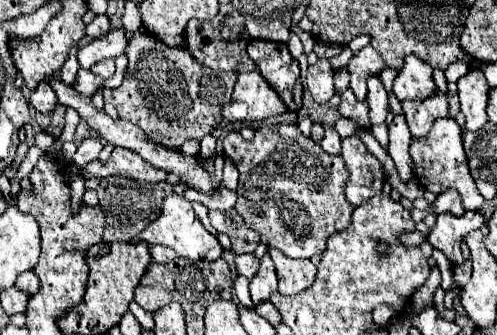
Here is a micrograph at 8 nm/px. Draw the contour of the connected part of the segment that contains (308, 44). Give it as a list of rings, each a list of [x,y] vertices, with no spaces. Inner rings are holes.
[[[292,26],[291,31],[294,32],[301,39],[304,53],[309,54],[313,50],[315,44],[314,37],[311,34],[308,34],[308,32],[300,30],[298,26]]]

